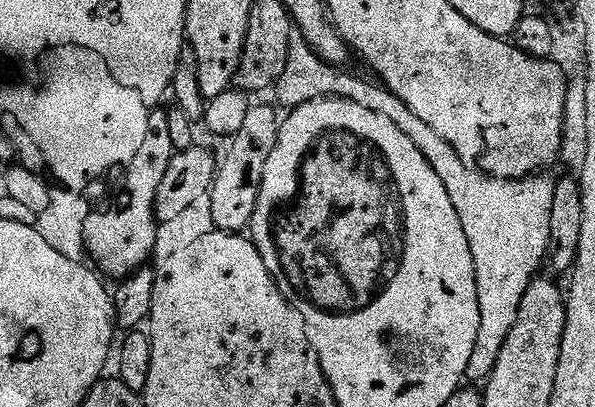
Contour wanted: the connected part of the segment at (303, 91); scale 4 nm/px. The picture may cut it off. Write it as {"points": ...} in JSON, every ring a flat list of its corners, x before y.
{"points":[[296,34,292,37,290,50,287,52,286,68,277,80,276,91,278,90,281,102,289,109,328,96,358,102,360,106,374,110,375,113,380,113,390,119,390,122,394,122,394,126,398,126,398,130,402,130,402,134,406,134,406,138,410,138,410,142,414,142,414,146,422,150,430,166,434,166,438,178,442,178,442,184,446,186,446,194,450,194,450,202,454,202,454,210,458,210,458,222,462,222,462,230,466,230,466,242,470,242,470,254,474,258,480,325,478,342,474,342,474,354,470,354,467,379,487,381,495,368,495,363,498,362,503,343,506,342,507,335,514,326,523,295,541,271,540,263,542,265,545,263,550,246,550,210,554,207,556,180,548,177,548,174,533,174,525,176,522,180,503,180,497,176,487,176,485,172,466,163,454,150,454,146,450,146,436,131,426,126,426,122,422,122,422,118,418,118,414,110,406,106,406,102,402,102,381,85,375,83,372,85,344,71,346,70,337,65,326,63,305,43,302,36]]}

